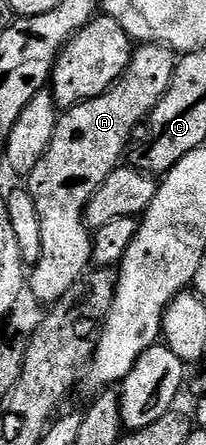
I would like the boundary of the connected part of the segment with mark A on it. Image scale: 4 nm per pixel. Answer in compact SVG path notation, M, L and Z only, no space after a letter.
M141 44L134 47L129 69L109 91L82 104L76 104L58 119L47 154L27 177L27 190L35 202L35 210L39 210L39 226L43 229L43 254L39 254L39 262L32 265L28 273L27 288L28 291L33 291L34 298L45 304L44 306L57 304L59 298L63 298L63 294L67 294L67 290L71 290L71 286L75 286L75 282L79 282L79 278L90 271L93 238L89 225L85 223L85 207L95 190L99 190L99 186L103 186L105 179L122 163L121 155L124 154L133 131L148 121L163 94L167 94L177 61L178 57L173 49L166 48L164 44Z

